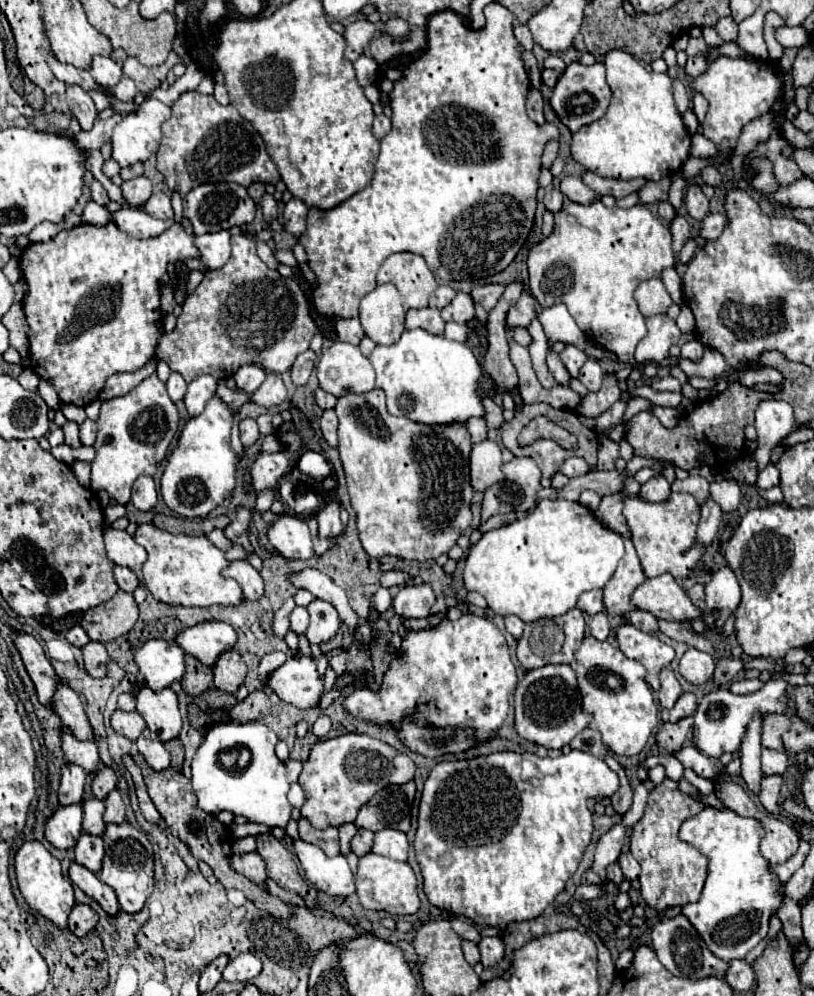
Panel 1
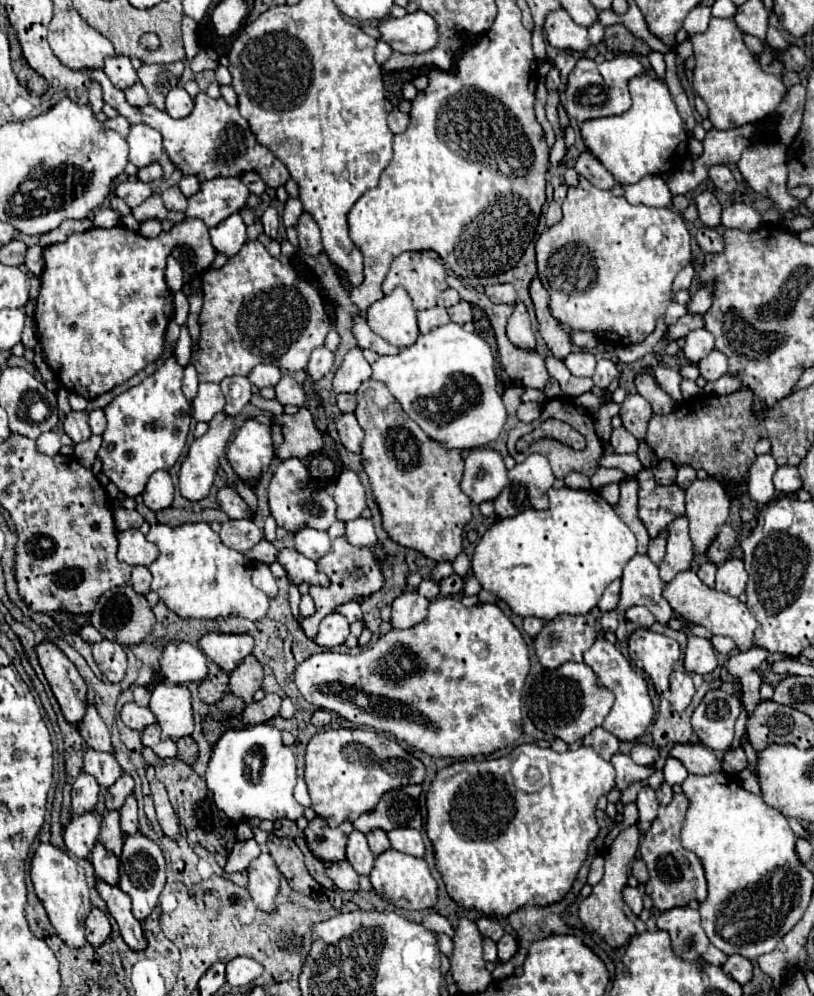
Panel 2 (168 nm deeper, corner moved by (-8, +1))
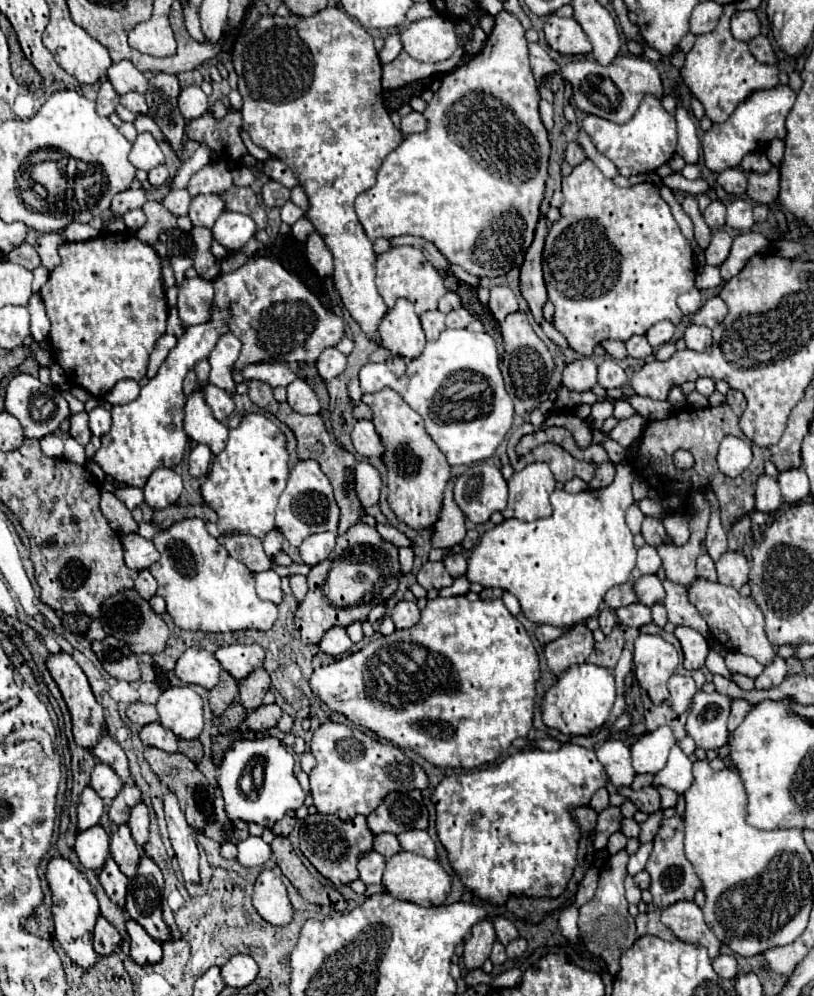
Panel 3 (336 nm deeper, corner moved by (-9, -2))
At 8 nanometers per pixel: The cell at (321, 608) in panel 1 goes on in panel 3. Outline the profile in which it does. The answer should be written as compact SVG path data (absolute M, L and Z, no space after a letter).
M332 627L332 629L326 631L326 635L324 635L322 641L318 643L318 647L320 647L324 653L328 653L328 655L338 657L338 655L350 651L352 641L350 641L350 637L346 635L346 629L344 629L344 627Z

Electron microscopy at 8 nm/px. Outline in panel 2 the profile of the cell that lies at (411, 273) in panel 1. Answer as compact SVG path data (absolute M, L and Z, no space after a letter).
M403 252L391 262L381 290L389 294L397 286L409 292L415 310L433 308L437 296L447 288L445 268L421 252Z

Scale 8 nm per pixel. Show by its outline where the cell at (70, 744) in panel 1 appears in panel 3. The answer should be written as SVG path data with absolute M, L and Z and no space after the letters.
M96 763L90 775L90 787L94 787L94 791L98 791L104 801L112 801L122 789L122 781L110 765Z

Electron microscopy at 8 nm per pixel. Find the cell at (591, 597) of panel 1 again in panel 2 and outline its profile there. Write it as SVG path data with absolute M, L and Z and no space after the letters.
M615 580L615 582L603 592L603 596L601 596L601 600L599 600L601 612L605 612L605 610L615 610L615 608L617 608L617 604L619 604L619 592L621 592L621 580Z

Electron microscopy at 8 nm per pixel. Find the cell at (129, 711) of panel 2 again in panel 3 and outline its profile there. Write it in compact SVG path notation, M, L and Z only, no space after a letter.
M132 703L128 709L126 709L126 715L128 719L134 723L134 725L148 725L148 723L154 723L158 721L158 713L156 713L156 707L154 705L146 705L146 703Z

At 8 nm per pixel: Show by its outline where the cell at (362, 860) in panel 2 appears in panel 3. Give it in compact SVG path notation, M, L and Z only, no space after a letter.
M364 851L358 857L358 875L360 875L360 881L366 883L366 885L380 883L382 881L382 873L384 873L384 865L386 865L386 859L380 853L376 853L376 851Z

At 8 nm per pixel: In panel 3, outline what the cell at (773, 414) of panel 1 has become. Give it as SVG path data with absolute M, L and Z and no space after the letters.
M760 475L756 483L756 509L762 513L772 513L778 511L782 505L782 493L778 479L770 475Z

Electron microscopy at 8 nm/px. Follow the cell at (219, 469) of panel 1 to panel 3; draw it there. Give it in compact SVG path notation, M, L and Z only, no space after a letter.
M204 443L196 445L190 453L190 475L192 477L202 477L208 473L208 467L210 467L210 461L212 461L212 451L210 447L206 447Z

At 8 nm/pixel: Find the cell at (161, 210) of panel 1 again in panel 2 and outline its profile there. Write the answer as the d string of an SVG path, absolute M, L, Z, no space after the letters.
M179 186L167 188L161 196L163 196L163 202L165 202L165 208L169 208L169 210L185 210L187 208L187 198L179 190Z

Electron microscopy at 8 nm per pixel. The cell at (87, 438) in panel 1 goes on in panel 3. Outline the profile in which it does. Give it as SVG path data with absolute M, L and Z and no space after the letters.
M96 407L96 409L92 409L88 415L90 415L90 429L92 429L92 433L94 433L96 437L102 437L104 433L110 431L112 421L110 421L110 411L108 411L108 409Z

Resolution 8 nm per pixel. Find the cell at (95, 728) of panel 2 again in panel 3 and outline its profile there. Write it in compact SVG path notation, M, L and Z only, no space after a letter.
M102 733L98 745L92 749L92 753L94 753L94 757L96 757L98 761L108 763L108 765L118 773L118 777L120 777L122 781L126 781L126 779L130 777L126 755L124 755L122 747L120 747L108 733Z

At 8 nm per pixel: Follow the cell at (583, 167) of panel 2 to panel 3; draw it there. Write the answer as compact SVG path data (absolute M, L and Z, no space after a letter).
M570 143L570 145L566 147L566 163L572 165L572 167L576 167L576 165L580 165L580 163L584 163L584 161L586 161L586 155L584 155L582 147L580 147L578 143Z

